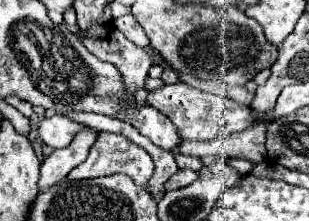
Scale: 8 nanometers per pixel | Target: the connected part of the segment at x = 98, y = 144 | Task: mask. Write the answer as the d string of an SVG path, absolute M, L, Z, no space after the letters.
M100 132L98 138L96 138L96 142L94 142L94 146L90 148L88 158L86 158L80 166L76 166L76 168L68 174L68 178L70 178L70 180L84 180L84 178L110 176L110 174L118 174L118 172L130 176L130 178L136 182L136 186L146 188L146 186L148 186L148 180L150 180L152 174L154 174L152 156L150 156L144 148L140 148L138 144L130 142L128 138L124 138L124 136L120 136L120 134Z

